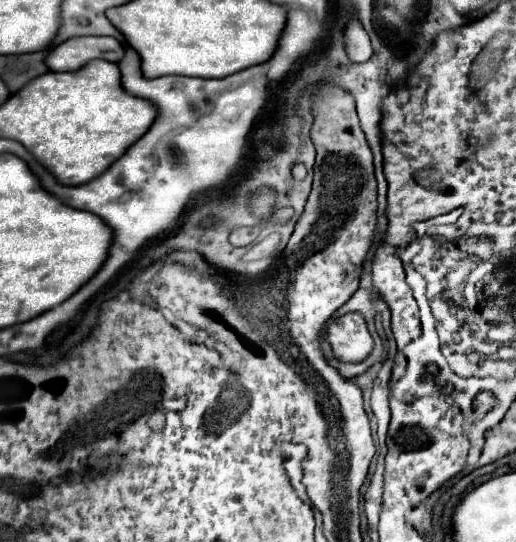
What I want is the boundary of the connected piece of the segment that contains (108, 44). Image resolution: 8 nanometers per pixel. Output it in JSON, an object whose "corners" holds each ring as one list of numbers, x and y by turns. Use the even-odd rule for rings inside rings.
{"corners":[[79,36,55,46,47,56,47,66,53,72,75,72,87,62,103,58,119,62,125,56,123,46,107,36]]}

